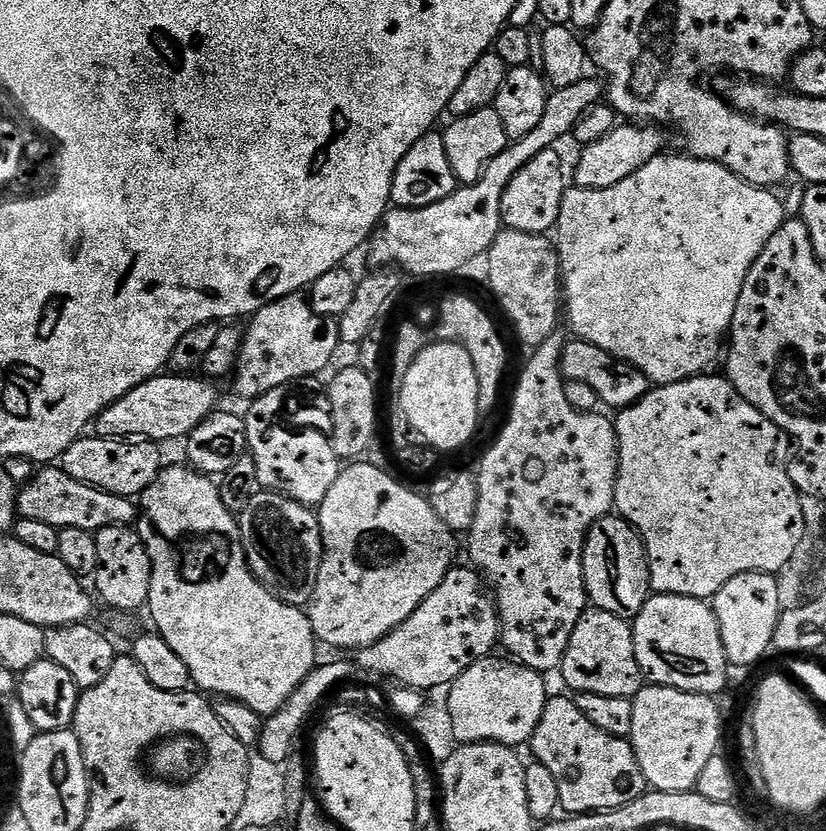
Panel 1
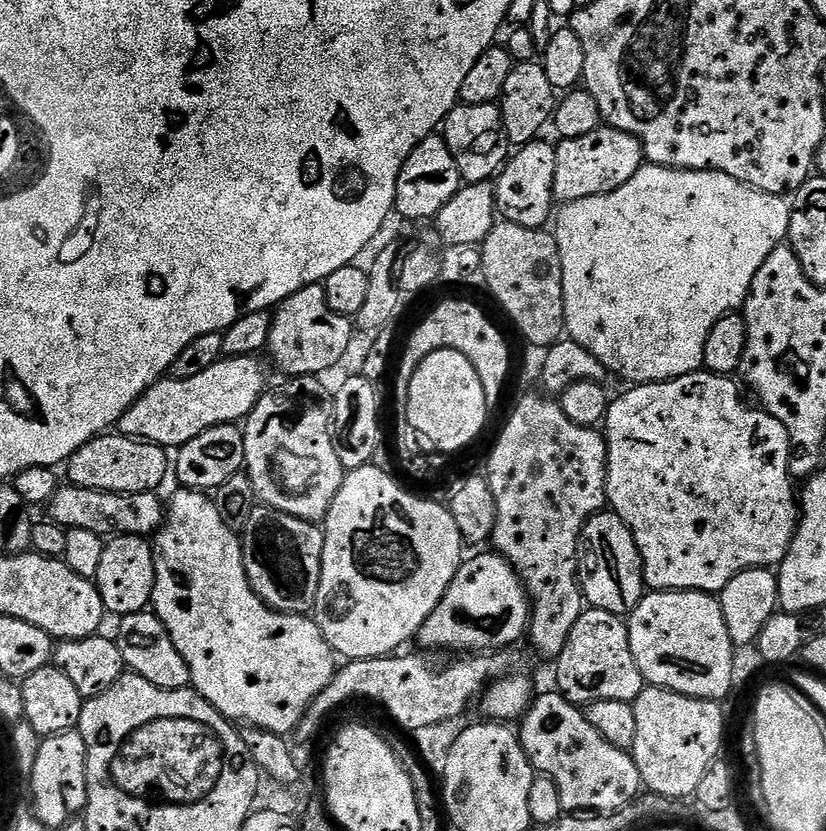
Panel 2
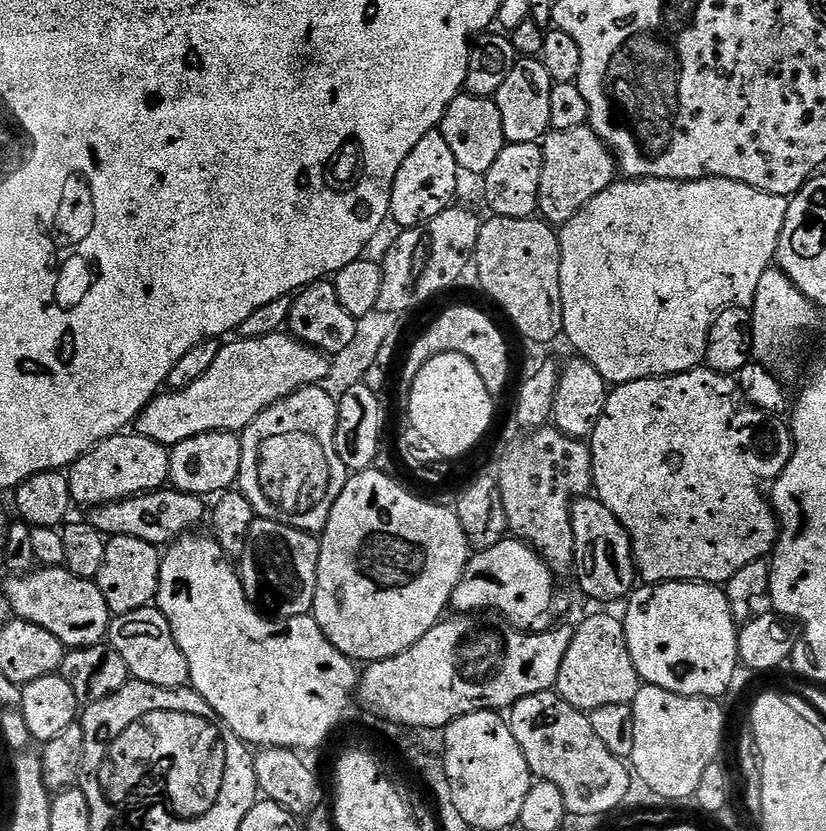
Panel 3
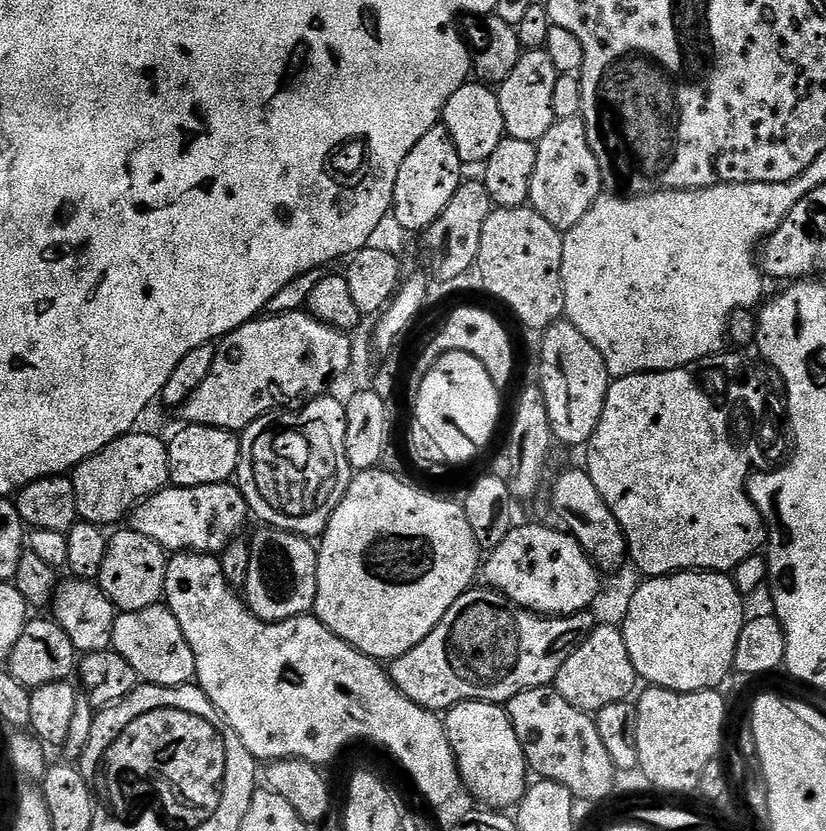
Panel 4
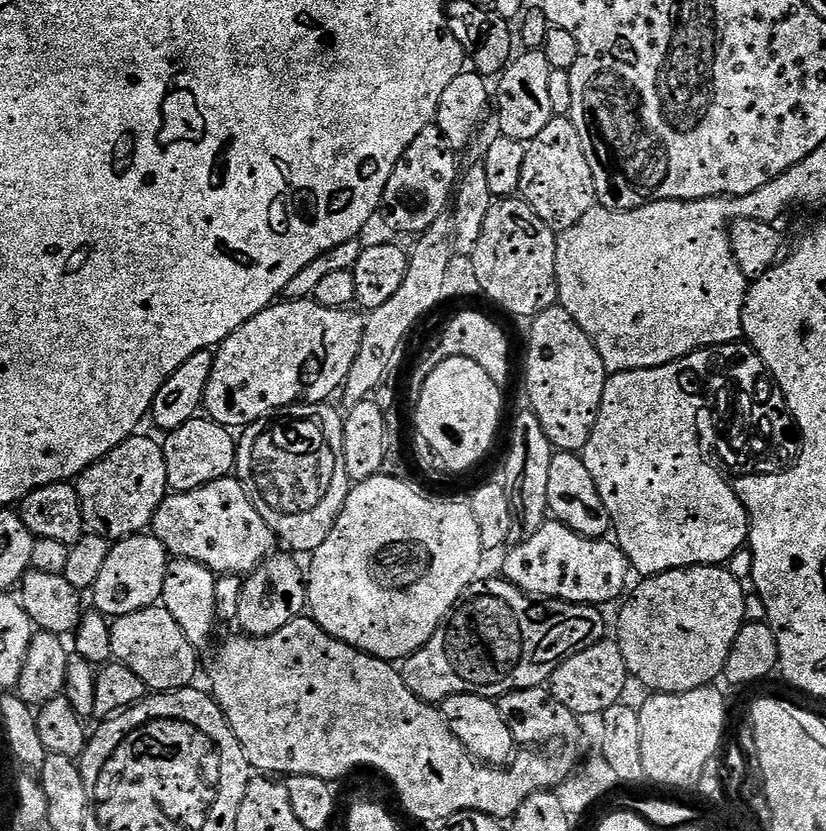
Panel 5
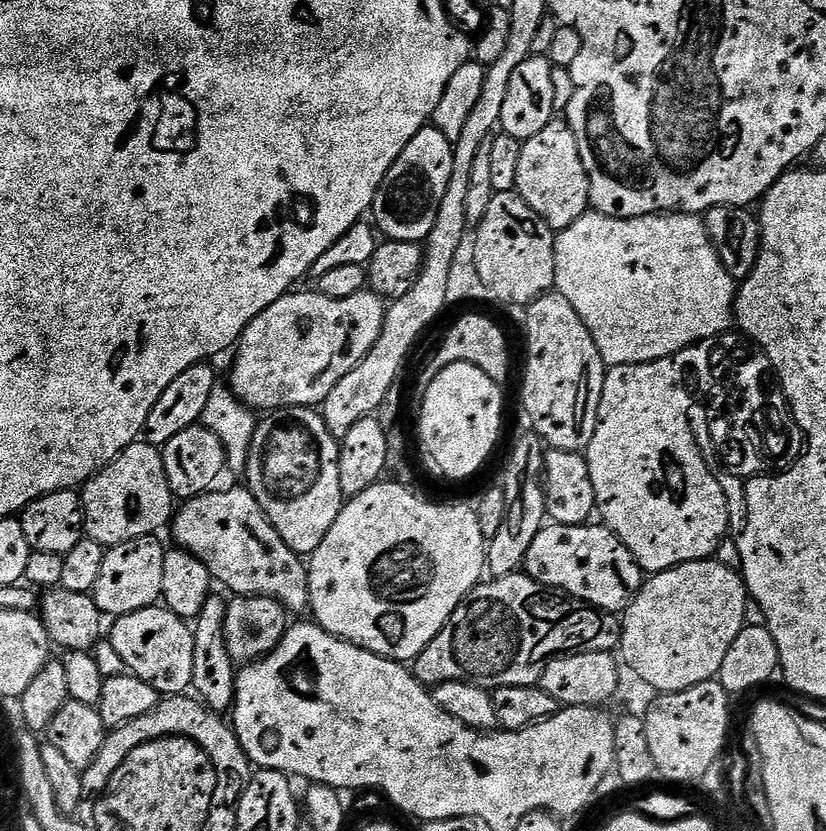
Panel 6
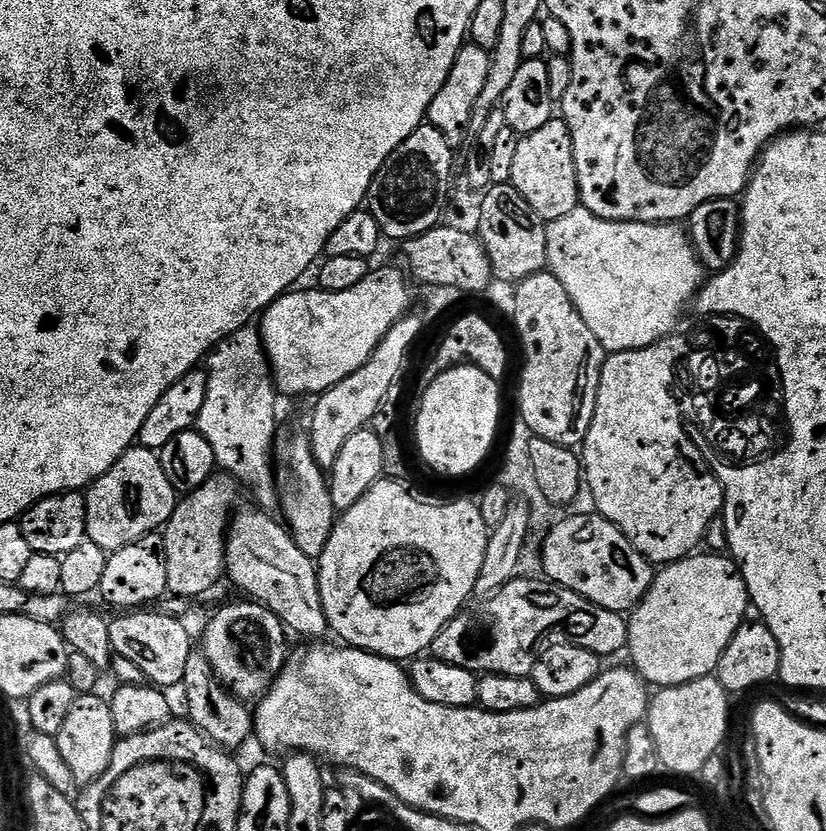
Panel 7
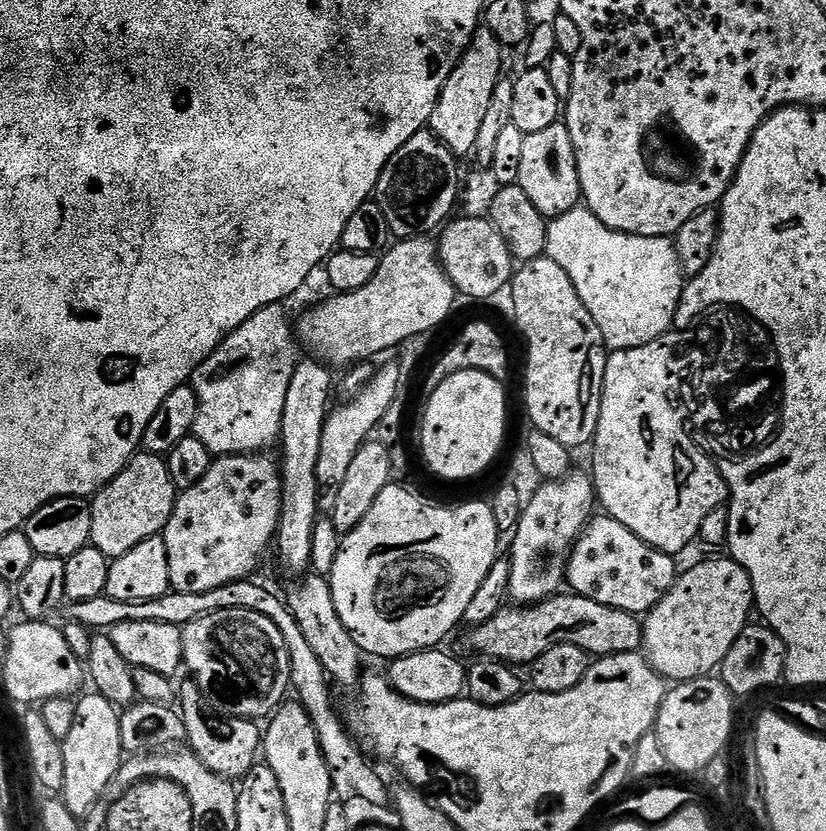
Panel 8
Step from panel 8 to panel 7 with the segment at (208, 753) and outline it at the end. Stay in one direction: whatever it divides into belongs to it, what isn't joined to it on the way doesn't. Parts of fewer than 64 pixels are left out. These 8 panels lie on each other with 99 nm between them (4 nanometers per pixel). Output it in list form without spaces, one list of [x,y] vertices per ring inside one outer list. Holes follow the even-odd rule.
[[[193,651],[190,662],[186,662],[186,674],[182,685],[184,696],[188,699],[187,719],[190,723],[208,737],[218,748],[233,750],[240,748],[254,736],[254,716],[245,701],[235,697],[213,672],[210,662],[205,658],[203,651]]]

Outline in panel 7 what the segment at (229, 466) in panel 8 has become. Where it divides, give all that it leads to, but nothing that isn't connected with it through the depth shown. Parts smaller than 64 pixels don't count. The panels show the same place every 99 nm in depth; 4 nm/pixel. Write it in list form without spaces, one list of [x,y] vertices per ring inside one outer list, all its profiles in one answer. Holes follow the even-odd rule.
[[[213,474],[202,487],[187,493],[177,503],[171,520],[162,532],[166,550],[168,592],[173,597],[200,596],[203,592],[210,591],[219,582],[220,576],[222,580],[226,572],[226,532],[222,526],[229,523],[239,496],[242,496],[242,488],[236,479],[227,474]]]

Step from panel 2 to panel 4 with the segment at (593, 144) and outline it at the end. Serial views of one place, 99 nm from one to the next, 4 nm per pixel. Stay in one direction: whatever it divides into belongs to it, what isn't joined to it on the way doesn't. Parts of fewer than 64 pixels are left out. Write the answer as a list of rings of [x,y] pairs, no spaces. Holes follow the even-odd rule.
[[[583,119],[557,120],[536,144],[536,161],[534,174],[530,178],[528,204],[538,214],[542,214],[550,226],[563,234],[578,226],[582,218],[586,218],[590,206],[594,206],[604,191],[598,158],[594,158],[594,150],[590,150]]]

